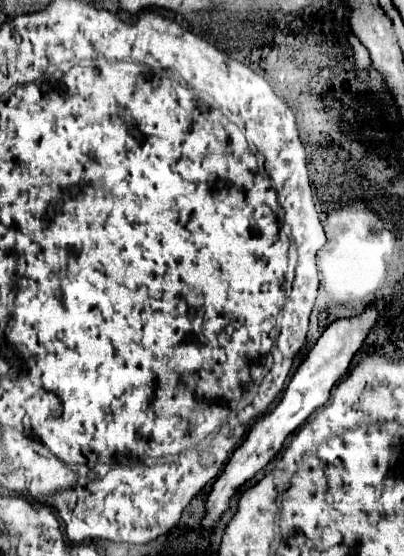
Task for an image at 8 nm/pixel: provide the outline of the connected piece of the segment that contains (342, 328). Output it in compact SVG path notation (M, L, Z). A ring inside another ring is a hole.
M376 301L374 305L370 305L370 309L366 309L366 313L358 315L358 317L350 317L350 319L338 319L334 321L318 339L318 343L308 351L308 355L304 357L304 361L300 363L300 367L296 369L296 373L292 375L288 387L282 393L282 399L270 407L260 419L256 419L248 433L244 435L244 441L240 443L240 447L234 451L234 455L230 457L224 473L216 479L212 493L208 495L206 501L206 519L202 519L202 527L204 527L204 537L210 533L210 529L214 527L214 523L220 519L220 515L228 509L230 497L238 491L240 485L244 485L248 479L252 479L272 457L274 453L282 447L284 443L284 435L292 433L296 427L300 427L318 407L322 407L328 397L330 397L330 389L334 387L334 383L340 381L340 377L346 375L346 369L352 361L352 355L360 349L362 341L366 339L368 331L372 327L364 327L364 325L376 325L378 319L382 317L386 301Z

